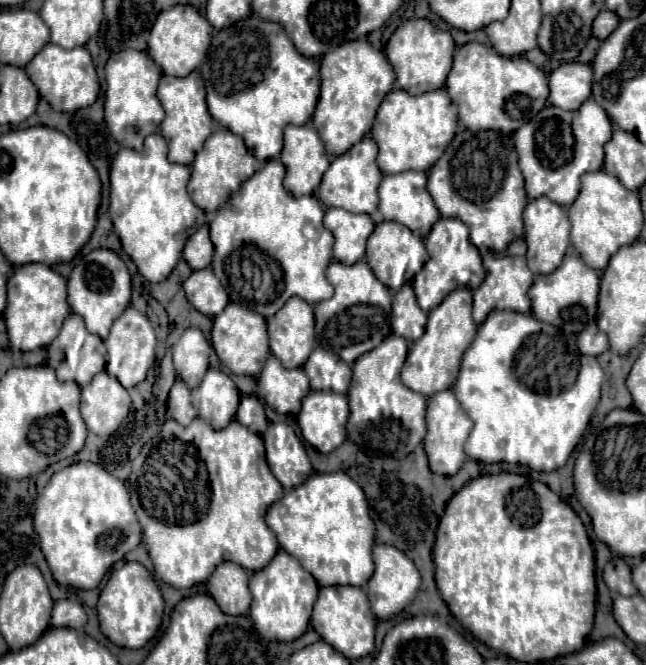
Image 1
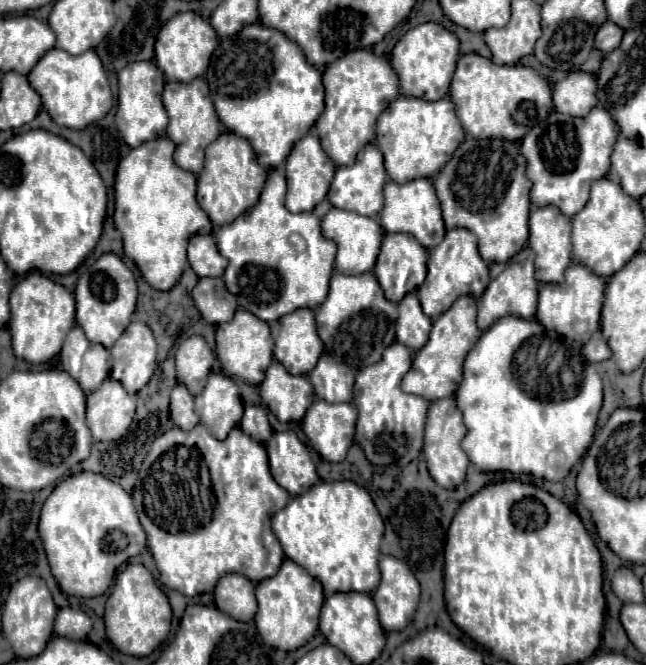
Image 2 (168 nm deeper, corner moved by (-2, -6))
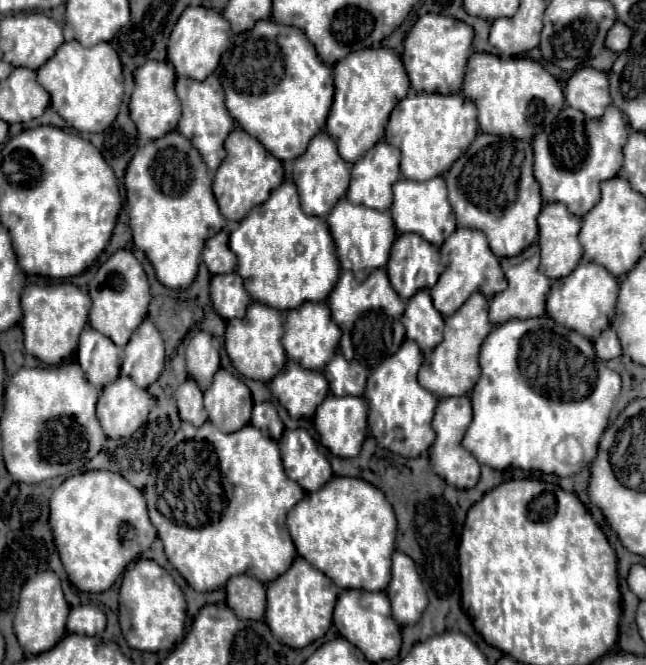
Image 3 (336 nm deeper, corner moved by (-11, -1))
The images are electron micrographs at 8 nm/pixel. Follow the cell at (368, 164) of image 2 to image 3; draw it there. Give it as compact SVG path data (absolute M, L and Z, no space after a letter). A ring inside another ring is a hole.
M379 141L369 149L351 169L347 199L355 205L387 211L393 201L391 187L401 177L399 157L399 149L391 147L387 141Z

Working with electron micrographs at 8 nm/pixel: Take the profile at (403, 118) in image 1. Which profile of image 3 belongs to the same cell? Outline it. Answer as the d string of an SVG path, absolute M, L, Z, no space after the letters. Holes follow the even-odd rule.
M409 93L393 109L385 139L401 151L401 173L413 181L427 181L447 173L447 169L467 151L477 135L477 109L471 99L461 93Z

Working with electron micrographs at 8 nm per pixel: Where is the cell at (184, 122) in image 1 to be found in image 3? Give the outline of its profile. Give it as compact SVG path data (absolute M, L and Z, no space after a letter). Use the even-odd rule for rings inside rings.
M215 75L207 77L207 81L191 81L187 77L179 77L177 79L177 97L179 97L181 109L183 109L183 115L181 115L179 127L177 127L179 133L183 133L195 145L195 149L201 153L205 165L209 167L209 171L215 171L225 157L223 141L229 135L229 131L233 129L233 119L227 113L225 93L223 93L219 79Z

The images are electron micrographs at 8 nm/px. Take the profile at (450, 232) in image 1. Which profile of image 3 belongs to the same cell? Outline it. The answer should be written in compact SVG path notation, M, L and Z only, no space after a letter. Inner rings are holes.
M455 229L455 233L451 233L441 247L441 265L445 265L445 273L439 277L435 287L431 287L431 299L435 309L445 317L455 313L459 305L463 305L463 301L475 291L491 299L507 287L499 259L491 253L487 237L477 229Z

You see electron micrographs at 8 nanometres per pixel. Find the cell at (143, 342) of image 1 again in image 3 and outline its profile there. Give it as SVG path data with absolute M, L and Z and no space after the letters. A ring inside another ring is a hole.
M143 319L135 333L129 337L129 343L125 345L121 371L129 375L135 381L135 385L149 387L161 375L163 363L165 363L163 337L149 319Z

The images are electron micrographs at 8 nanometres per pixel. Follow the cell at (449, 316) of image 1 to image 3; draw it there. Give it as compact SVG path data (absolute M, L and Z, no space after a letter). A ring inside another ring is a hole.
M473 293L451 317L445 319L443 341L423 361L423 367L419 371L419 383L437 397L467 395L475 387L475 381L479 379L477 355L489 331L491 323L487 319L487 299L481 293Z

